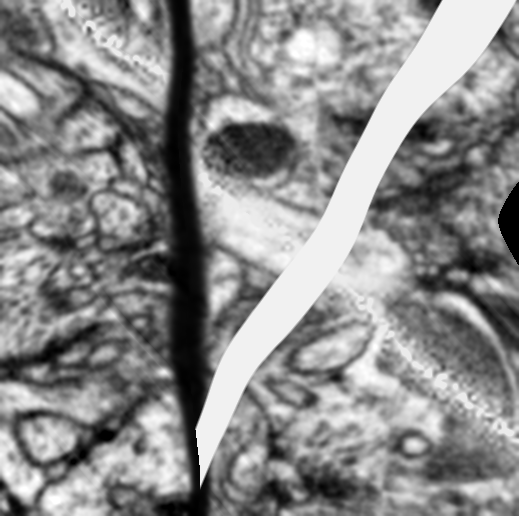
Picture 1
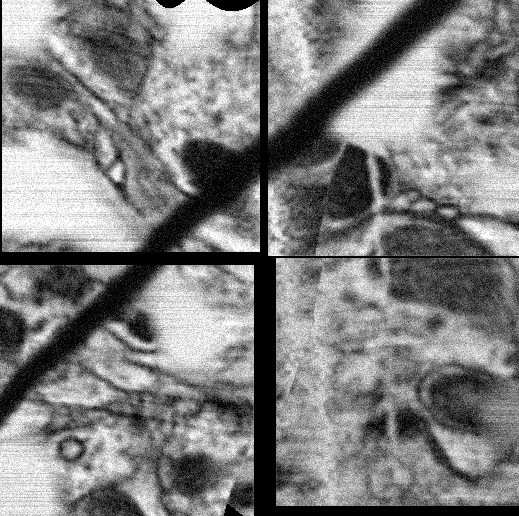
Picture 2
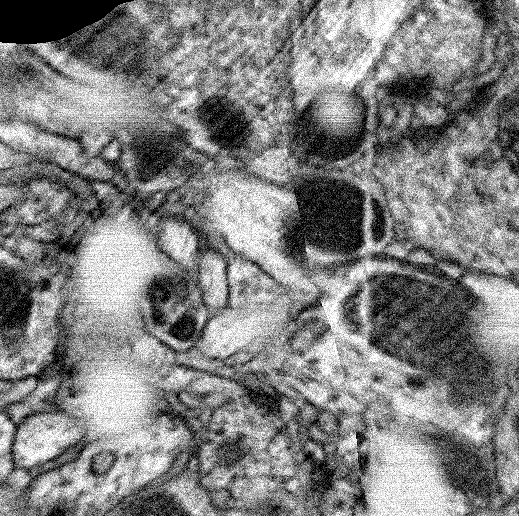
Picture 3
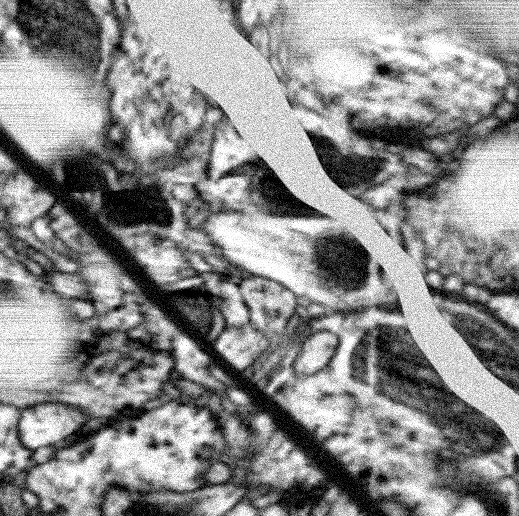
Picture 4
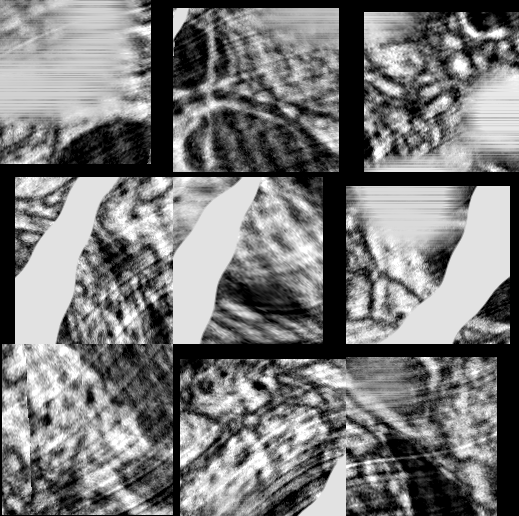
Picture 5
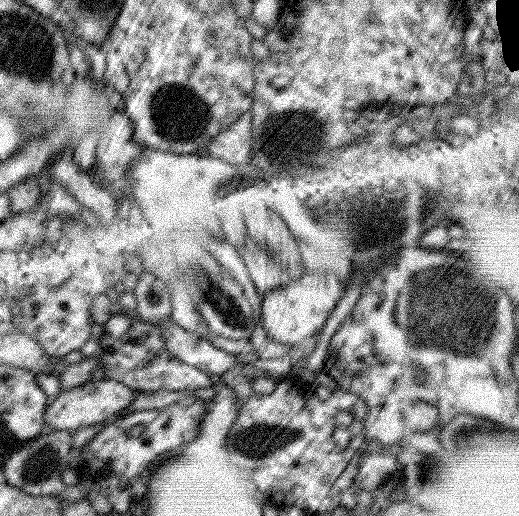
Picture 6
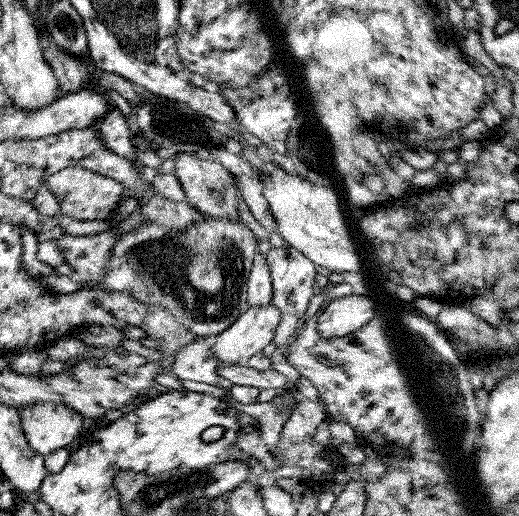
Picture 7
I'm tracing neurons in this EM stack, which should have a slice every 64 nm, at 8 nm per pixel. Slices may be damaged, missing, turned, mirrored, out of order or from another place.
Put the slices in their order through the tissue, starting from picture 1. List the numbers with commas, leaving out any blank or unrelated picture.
1, 7, 4, 5, 3, 2, 6

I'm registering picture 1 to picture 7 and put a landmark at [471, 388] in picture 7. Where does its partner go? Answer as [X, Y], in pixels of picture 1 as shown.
[512, 364]

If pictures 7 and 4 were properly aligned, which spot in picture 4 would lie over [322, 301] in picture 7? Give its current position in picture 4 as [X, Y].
[300, 335]

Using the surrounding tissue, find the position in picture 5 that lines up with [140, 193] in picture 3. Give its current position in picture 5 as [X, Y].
[474, 39]

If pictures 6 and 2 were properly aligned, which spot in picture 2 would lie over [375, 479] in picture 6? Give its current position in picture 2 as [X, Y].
[358, 428]

